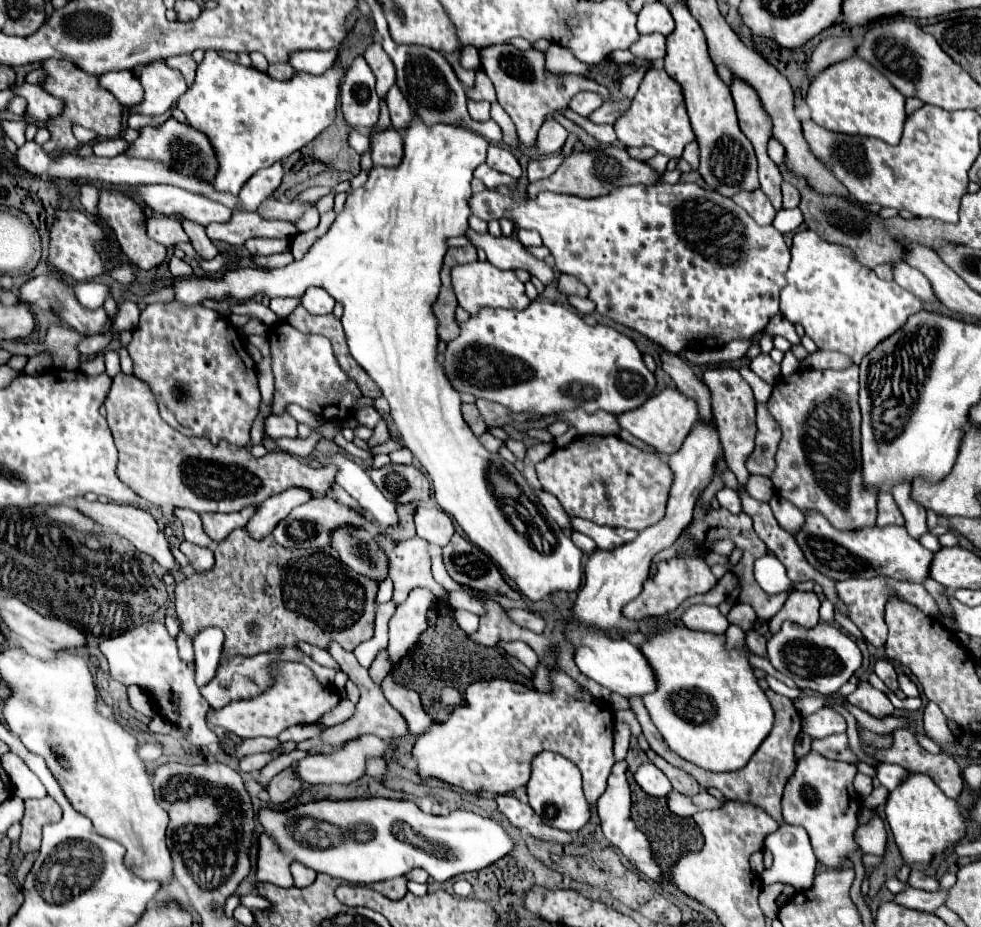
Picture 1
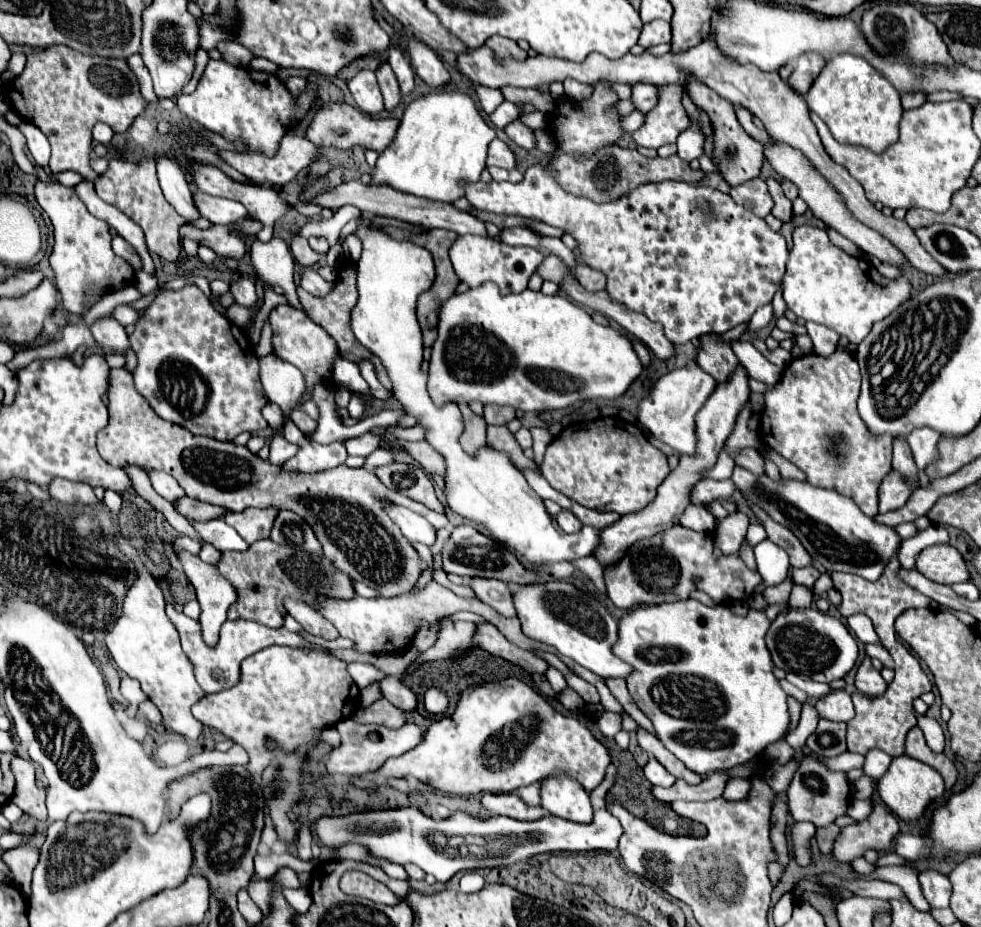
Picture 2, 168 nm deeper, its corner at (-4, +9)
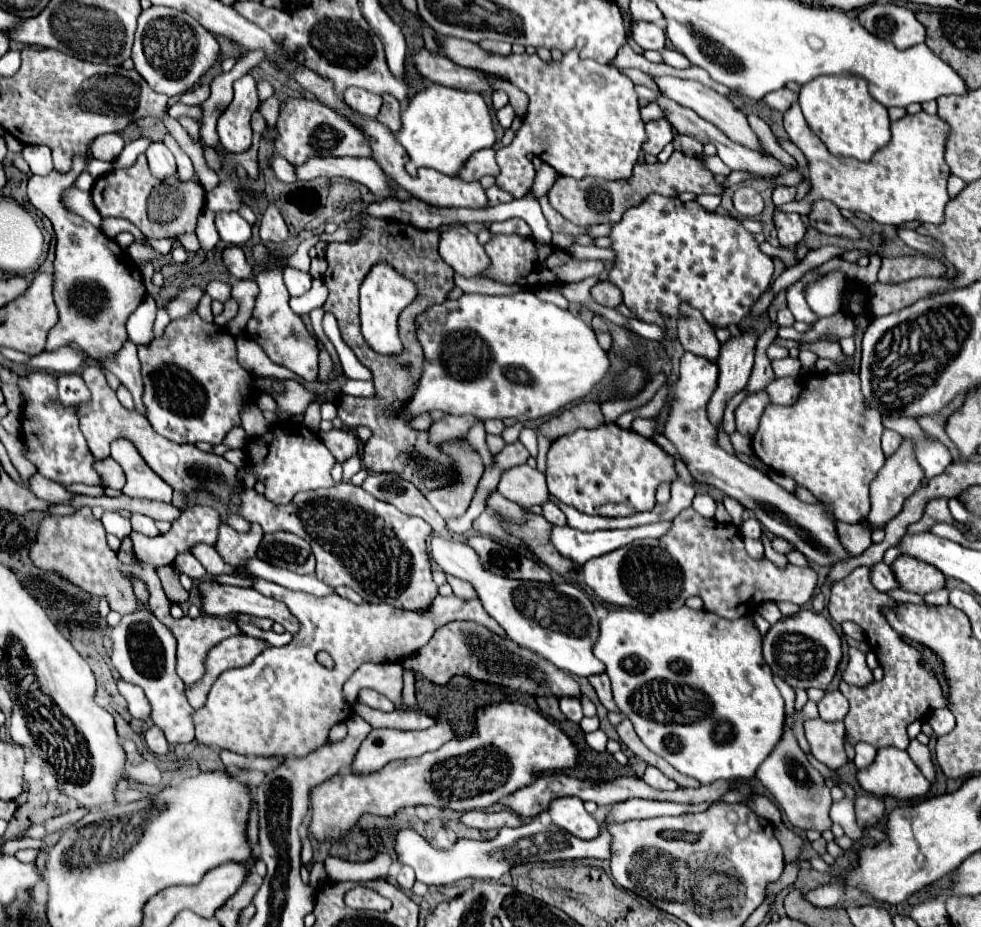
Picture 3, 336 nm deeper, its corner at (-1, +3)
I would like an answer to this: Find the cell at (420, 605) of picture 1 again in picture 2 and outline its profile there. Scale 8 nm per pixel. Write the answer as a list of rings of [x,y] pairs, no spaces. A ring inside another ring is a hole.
[[[389,675],[387,679],[383,679],[383,681],[379,683],[379,689],[381,689],[381,695],[383,695],[387,701],[391,701],[395,707],[399,707],[399,709],[403,709],[403,711],[407,711],[407,713],[415,711],[415,707],[417,707],[415,693],[413,693],[405,683],[401,683],[399,677]]]

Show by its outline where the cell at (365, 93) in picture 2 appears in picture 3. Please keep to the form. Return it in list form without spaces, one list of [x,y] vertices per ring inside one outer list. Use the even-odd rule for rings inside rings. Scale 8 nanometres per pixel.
[[[348,87],[344,91],[344,101],[354,111],[358,111],[360,115],[366,115],[366,117],[376,117],[380,111],[380,105],[382,105],[380,95],[374,95],[374,93],[368,93],[364,89],[356,89],[356,87]]]

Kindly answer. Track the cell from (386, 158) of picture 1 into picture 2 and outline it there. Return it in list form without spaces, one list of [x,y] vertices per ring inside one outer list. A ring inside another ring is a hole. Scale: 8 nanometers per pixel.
[[[325,103],[317,109],[313,121],[309,123],[305,137],[319,145],[319,147],[335,147],[335,149],[353,149],[353,147],[363,147],[363,149],[373,149],[381,153],[395,137],[399,121],[393,117],[387,119],[373,119],[365,113],[361,113],[357,107],[351,107],[347,103]]]

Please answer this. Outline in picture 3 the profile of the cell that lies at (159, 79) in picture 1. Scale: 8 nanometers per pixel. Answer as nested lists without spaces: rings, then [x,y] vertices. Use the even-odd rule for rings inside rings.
[[[148,7],[138,17],[136,41],[132,49],[134,69],[148,81],[156,93],[178,97],[192,89],[200,77],[214,65],[218,57],[218,43],[210,31],[204,31],[196,19],[184,15],[184,11],[172,11],[170,7]]]

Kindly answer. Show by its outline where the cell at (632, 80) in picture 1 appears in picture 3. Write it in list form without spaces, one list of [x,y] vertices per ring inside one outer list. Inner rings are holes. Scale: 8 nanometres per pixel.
[[[664,49],[664,51],[662,51],[662,59],[664,59],[668,65],[674,65],[674,67],[678,67],[678,69],[690,67],[690,61],[688,61],[680,51],[674,51],[674,49]]]

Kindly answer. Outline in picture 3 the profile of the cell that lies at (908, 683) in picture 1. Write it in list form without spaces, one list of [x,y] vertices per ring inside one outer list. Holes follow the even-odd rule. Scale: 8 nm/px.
[[[858,567],[854,569],[846,579],[836,583],[832,587],[828,611],[830,617],[836,623],[854,621],[858,623],[866,633],[866,643],[878,657],[878,663],[884,669],[884,679],[874,681],[868,687],[860,689],[848,683],[840,683],[840,693],[850,701],[850,713],[844,719],[846,725],[846,737],[850,745],[856,743],[870,743],[872,747],[896,747],[906,749],[910,743],[910,737],[906,733],[908,725],[914,719],[926,719],[934,709],[946,707],[948,699],[944,699],[942,689],[932,675],[930,667],[922,663],[922,655],[900,639],[896,631],[888,625],[882,609],[884,607],[897,607],[901,603],[895,601],[882,591],[876,591],[870,581],[870,567]]]

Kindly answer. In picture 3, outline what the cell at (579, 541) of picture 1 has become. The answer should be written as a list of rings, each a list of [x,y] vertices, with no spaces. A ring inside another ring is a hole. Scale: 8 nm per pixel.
[[[544,503],[542,509],[544,509],[544,511],[542,511],[542,517],[544,517],[544,519],[548,519],[550,523],[556,523],[556,525],[566,525],[564,513],[560,511],[558,505],[554,505],[554,503]]]

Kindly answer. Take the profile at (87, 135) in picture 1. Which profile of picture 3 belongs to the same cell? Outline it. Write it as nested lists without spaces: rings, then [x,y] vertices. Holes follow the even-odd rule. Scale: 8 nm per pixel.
[[[106,133],[92,141],[92,157],[100,161],[116,159],[124,149],[124,141],[118,133]]]

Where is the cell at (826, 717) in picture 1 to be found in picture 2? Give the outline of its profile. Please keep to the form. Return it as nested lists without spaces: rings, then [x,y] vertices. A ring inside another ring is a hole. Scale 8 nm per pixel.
[[[831,691],[825,697],[819,697],[815,707],[819,715],[829,721],[849,721],[855,713],[851,697],[845,691]]]

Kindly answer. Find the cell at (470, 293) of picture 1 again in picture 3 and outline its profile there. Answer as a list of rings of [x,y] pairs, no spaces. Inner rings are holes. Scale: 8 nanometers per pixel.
[[[456,227],[442,233],[440,257],[464,277],[484,277],[490,267],[490,259],[476,235],[466,227]]]

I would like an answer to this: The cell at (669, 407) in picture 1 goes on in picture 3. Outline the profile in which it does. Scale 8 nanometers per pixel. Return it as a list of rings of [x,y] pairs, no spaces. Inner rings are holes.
[[[684,353],[680,359],[680,375],[672,385],[674,399],[662,429],[662,435],[676,447],[676,451],[686,459],[688,471],[700,481],[710,483],[724,491],[728,497],[736,499],[746,511],[750,511],[766,531],[782,537],[804,553],[812,563],[822,567],[832,567],[840,561],[848,561],[852,555],[844,551],[836,535],[836,517],[832,517],[832,507],[826,503],[804,503],[794,493],[786,491],[774,483],[766,473],[754,469],[752,465],[740,461],[736,455],[726,453],[718,447],[716,427],[706,417],[706,403],[710,401],[718,381],[718,367],[694,353]]]

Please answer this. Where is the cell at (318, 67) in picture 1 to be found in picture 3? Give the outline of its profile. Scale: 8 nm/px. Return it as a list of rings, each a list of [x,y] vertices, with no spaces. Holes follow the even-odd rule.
[[[276,95],[271,96],[269,99],[259,105],[258,111],[263,115],[267,125],[275,126],[279,116],[281,101]]]

